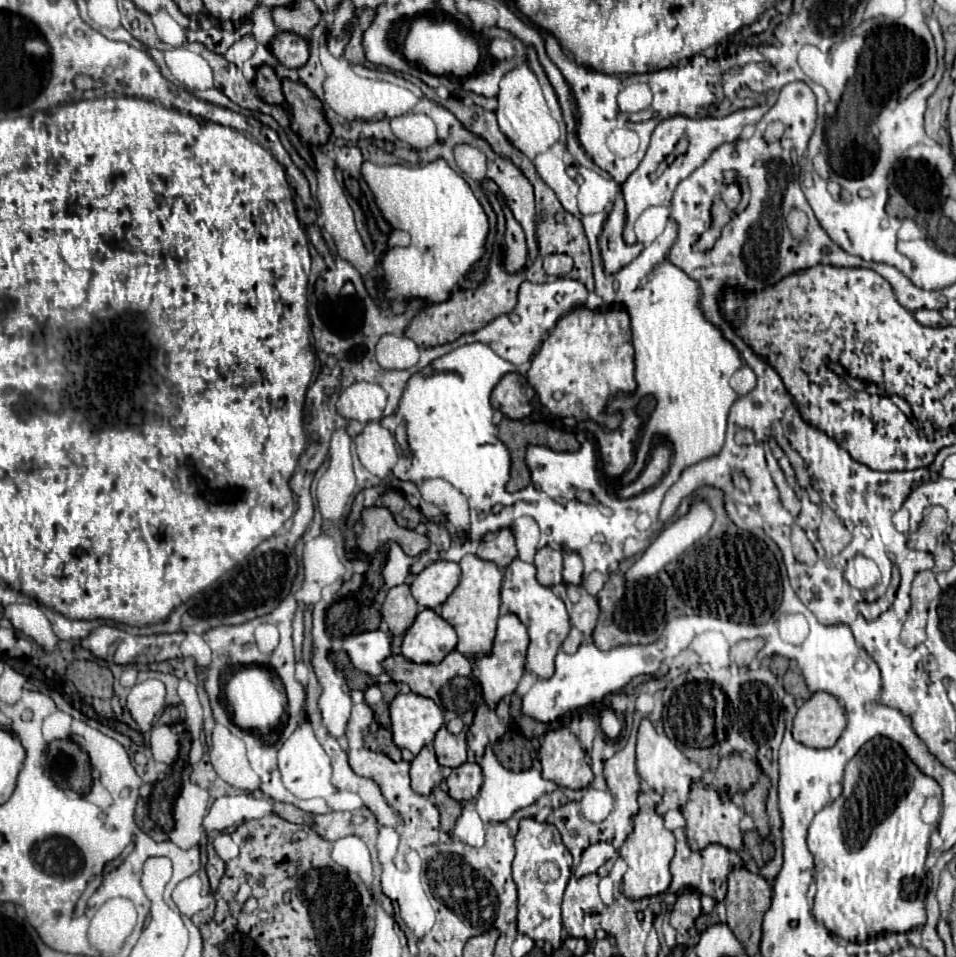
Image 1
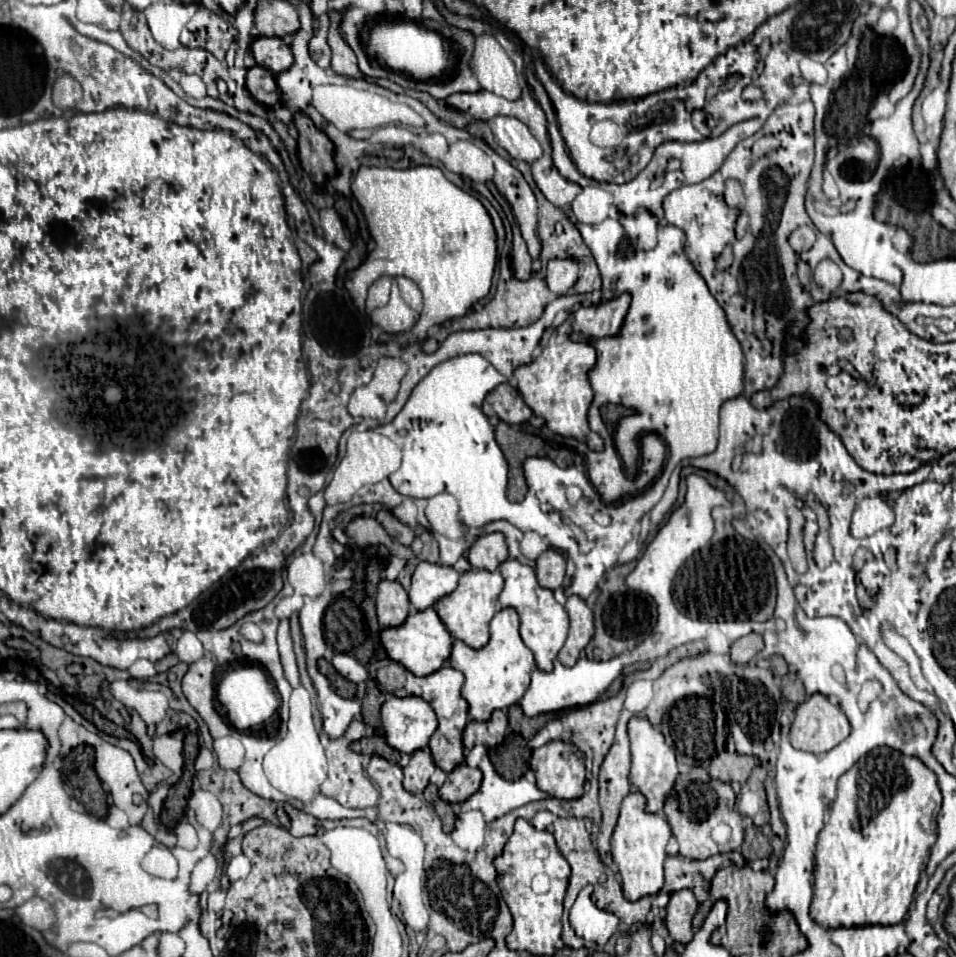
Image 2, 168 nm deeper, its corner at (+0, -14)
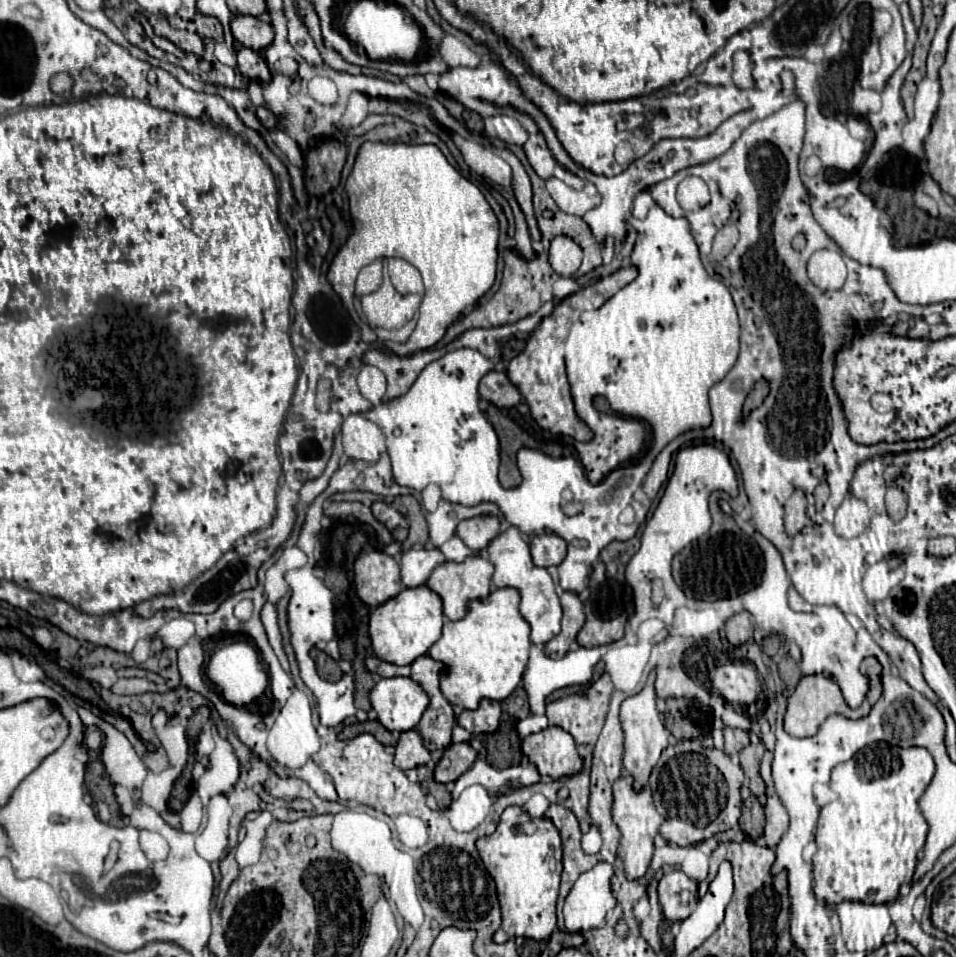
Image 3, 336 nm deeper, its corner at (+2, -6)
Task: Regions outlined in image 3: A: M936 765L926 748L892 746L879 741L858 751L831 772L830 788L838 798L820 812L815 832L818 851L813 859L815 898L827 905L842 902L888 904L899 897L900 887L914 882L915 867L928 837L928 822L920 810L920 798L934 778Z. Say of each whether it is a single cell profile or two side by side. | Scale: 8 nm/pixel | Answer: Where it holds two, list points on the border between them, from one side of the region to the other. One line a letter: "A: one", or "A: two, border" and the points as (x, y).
A: one

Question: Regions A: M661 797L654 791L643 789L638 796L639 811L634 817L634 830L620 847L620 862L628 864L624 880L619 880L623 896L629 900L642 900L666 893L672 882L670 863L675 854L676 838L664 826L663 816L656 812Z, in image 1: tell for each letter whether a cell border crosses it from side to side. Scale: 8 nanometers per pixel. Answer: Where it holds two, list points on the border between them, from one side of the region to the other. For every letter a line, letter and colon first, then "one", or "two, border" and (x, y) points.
A: one

